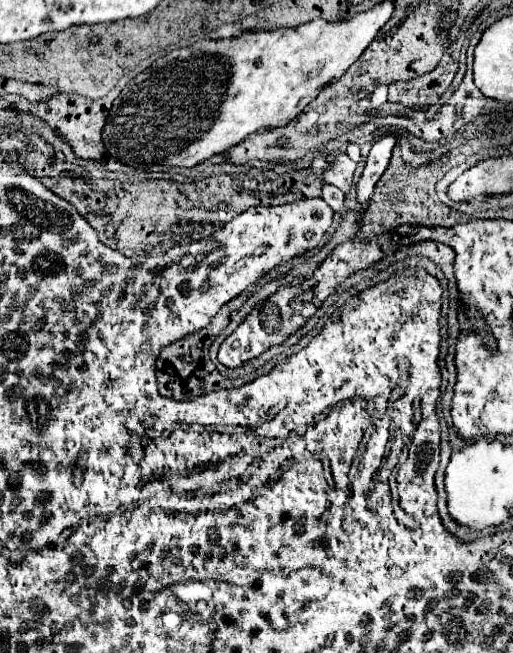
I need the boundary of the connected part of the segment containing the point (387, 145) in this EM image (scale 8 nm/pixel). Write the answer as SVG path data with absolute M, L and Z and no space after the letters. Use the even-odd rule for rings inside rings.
M384 136L370 148L370 154L366 158L366 168L364 168L364 172L362 172L362 176L356 184L360 212L364 212L368 208L370 198L374 194L374 186L380 180L380 176L384 174L384 170L388 168L390 154L392 154L394 146L396 146L396 138L394 136Z

